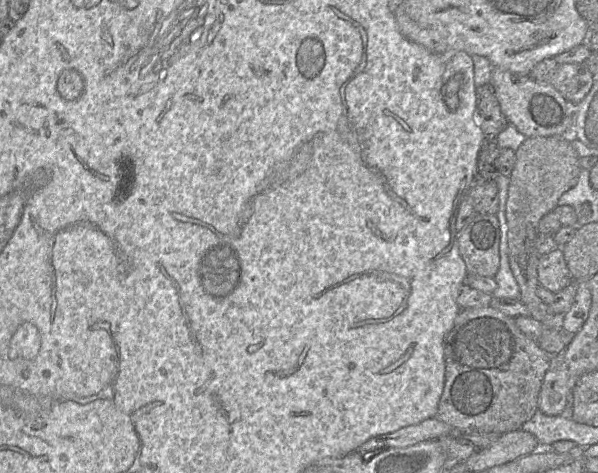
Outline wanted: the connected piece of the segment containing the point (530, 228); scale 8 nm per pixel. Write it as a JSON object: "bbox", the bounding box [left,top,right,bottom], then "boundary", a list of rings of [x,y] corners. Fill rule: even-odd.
{"bbox":[506,136,581,329],"boundary":[[[571,136],[528,137],[515,151],[515,155],[516,160],[510,175],[510,184],[506,201],[509,265],[519,286],[519,300],[528,308],[530,317],[539,321],[545,329],[562,329],[562,315],[554,314],[549,305],[542,302],[536,294],[536,290],[540,285],[537,268],[539,259],[542,255],[538,254],[535,242],[539,236],[539,221],[558,206],[558,200],[563,193],[576,185],[581,171],[579,165],[580,157],[577,155],[571,144]]]}

